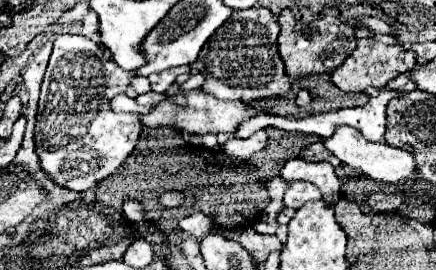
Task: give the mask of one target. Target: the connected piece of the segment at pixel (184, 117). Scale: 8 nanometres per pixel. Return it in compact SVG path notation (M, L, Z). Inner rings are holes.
M176 82L166 90L166 100L160 102L150 114L146 114L142 118L142 122L150 128L160 128L160 126L168 126L168 128L176 128L188 134L220 134L226 132L230 136L236 134L238 126L246 120L250 120L256 114L270 114L268 110L256 110L254 106L242 102L242 100L218 100L216 96L204 92L202 88L194 88L194 90L182 90ZM174 96L184 96L186 98L186 106L178 106L172 98Z

